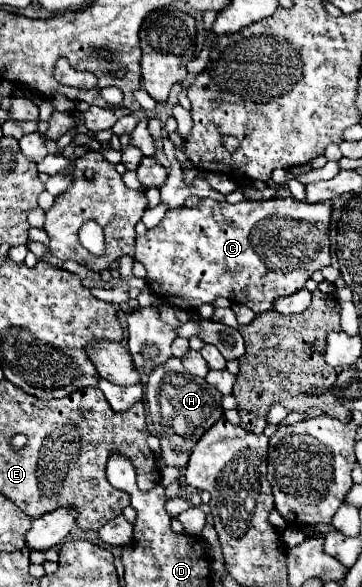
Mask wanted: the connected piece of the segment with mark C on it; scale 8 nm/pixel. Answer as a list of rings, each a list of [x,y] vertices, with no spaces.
[[[203,199],[193,209],[167,211],[157,227],[149,229],[145,235],[137,235],[133,257],[147,269],[147,285],[171,307],[191,311],[203,303],[213,303],[217,297],[225,297],[233,303],[247,305],[253,313],[265,313],[273,309],[277,297],[297,293],[305,287],[311,273],[329,265],[329,219],[329,201],[309,205],[297,199],[267,199],[229,205]]]

